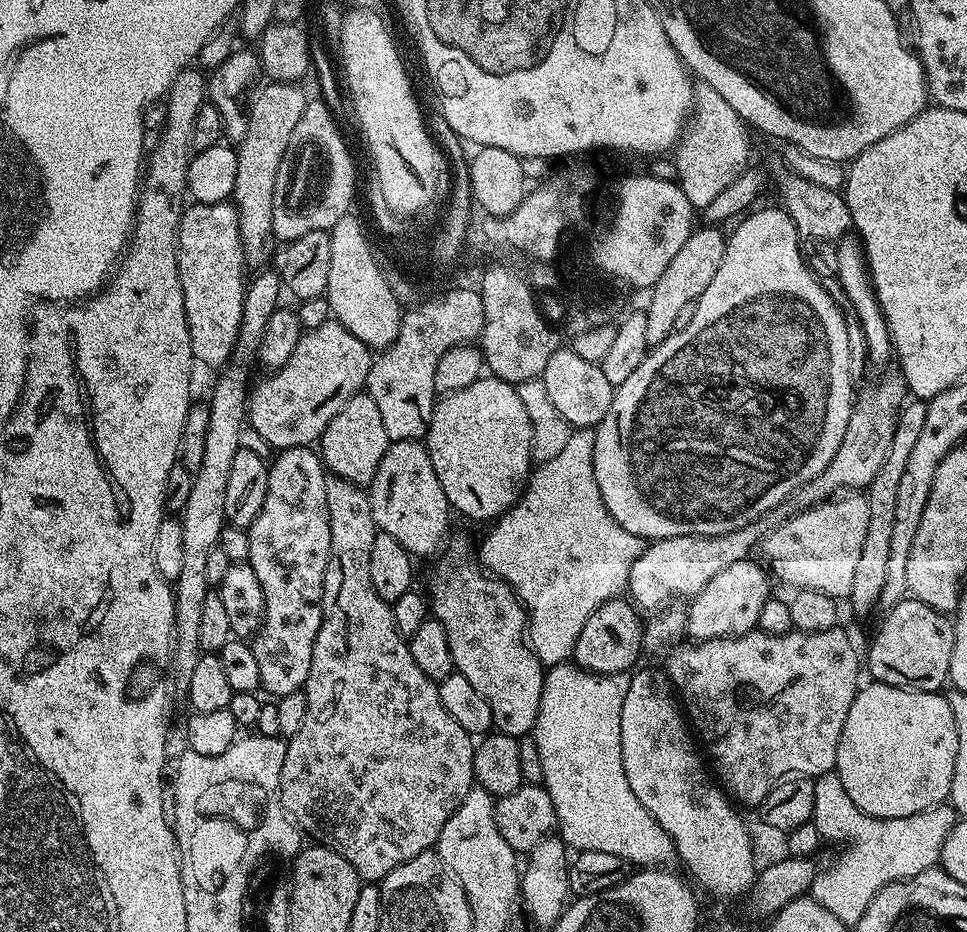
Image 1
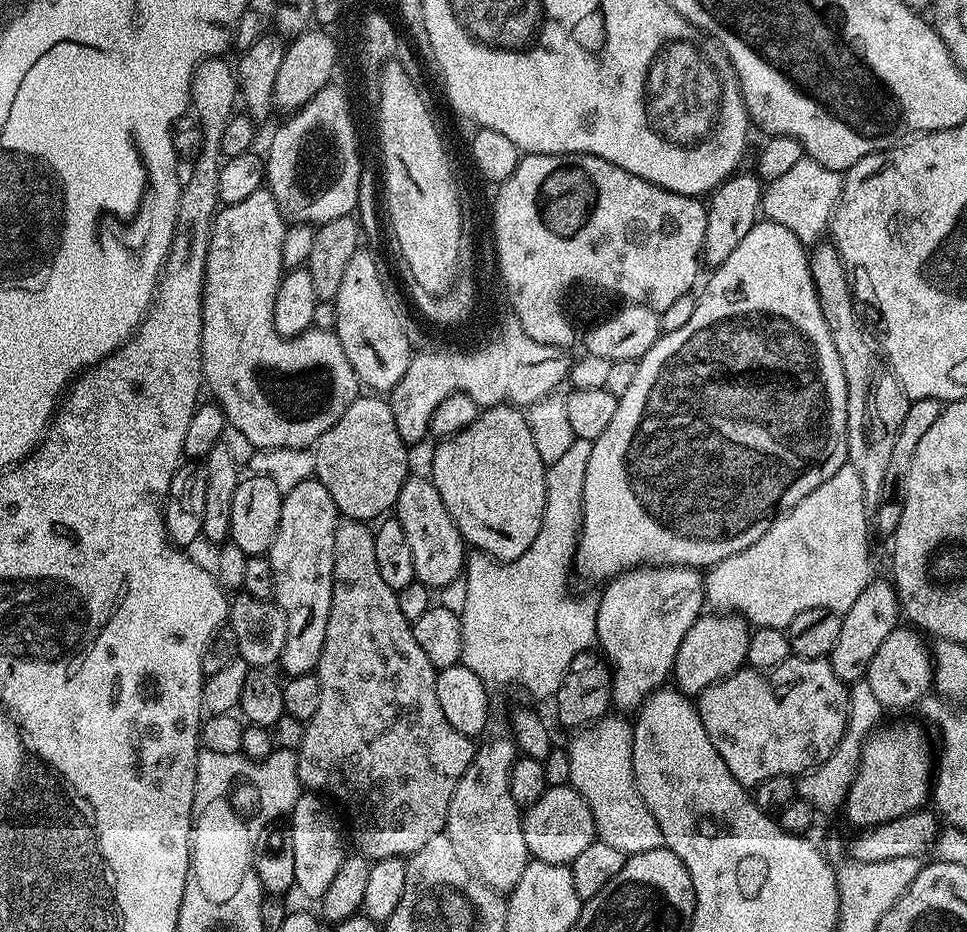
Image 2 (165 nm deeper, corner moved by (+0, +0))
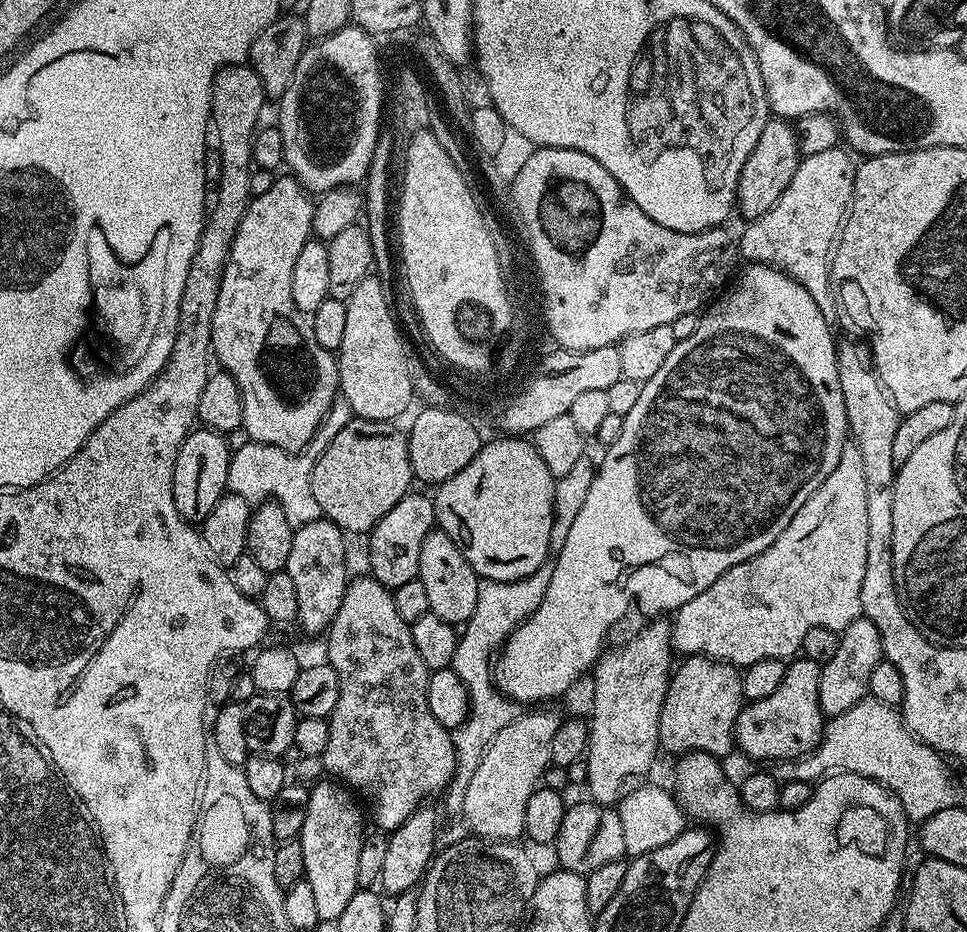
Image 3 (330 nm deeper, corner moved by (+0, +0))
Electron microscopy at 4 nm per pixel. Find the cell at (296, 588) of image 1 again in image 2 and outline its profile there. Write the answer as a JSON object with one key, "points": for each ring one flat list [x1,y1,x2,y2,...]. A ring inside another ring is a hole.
{"points":[[315,478,298,482,284,493,282,518,278,518,278,530,268,548,266,557,273,570,273,590,275,603,286,614,286,646,282,650,278,664,285,668,288,676,306,676,315,673,316,663,326,642,326,622,330,618,330,598,332,597,332,575,334,574,334,538,338,513,330,490]]}

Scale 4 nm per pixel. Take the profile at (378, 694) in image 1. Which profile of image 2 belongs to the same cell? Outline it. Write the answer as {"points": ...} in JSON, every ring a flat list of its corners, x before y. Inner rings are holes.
{"points":[[345,519,337,523,334,538,334,574,332,575,332,597,330,598,330,618,326,622,326,642,322,646,322,654,316,663,315,675,318,686,322,686,322,694,318,698,318,710,314,710,314,718,304,725,304,737,300,747,295,749,296,773,301,785,309,793,325,794,329,792,342,807,348,811,348,820,352,823,352,840,356,843,355,851,375,862,382,858,399,856,407,858,414,855,430,838,441,835,448,823,448,807,450,798,462,778,462,774,470,766,474,755,473,737,458,734,450,722,446,722,446,714,442,714,442,705,438,702,436,689,436,673,438,669,426,658,422,646,414,639,412,625,398,607,396,592,386,586,382,574,378,574,378,558,374,558,374,532,367,523,359,520]]}

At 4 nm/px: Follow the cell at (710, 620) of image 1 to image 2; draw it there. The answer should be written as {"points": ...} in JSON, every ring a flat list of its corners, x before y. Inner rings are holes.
{"points":[[739,614,699,616,694,626,686,630,686,638,682,638,682,646,678,646,678,654,674,658,672,667,675,687,685,696,696,698,710,686,722,682,739,668,745,667,748,659,749,635,750,625]]}

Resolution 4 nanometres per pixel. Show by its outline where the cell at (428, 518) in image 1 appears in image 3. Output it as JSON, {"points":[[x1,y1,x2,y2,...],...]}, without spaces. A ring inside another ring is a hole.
{"points":[[439,530,426,534,422,542,422,554,418,554,418,570,418,578,430,601,428,611,442,618,442,622,450,622,454,626,467,624,470,614,474,614,474,602,478,602,481,579,470,566,470,562,466,562,462,550,458,550,450,534]]}

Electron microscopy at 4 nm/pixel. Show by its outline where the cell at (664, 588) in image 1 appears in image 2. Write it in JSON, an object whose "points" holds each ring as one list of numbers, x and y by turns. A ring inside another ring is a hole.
{"points":[[641,566,613,576,603,588,604,593,599,593,596,606,596,644,612,669,613,705,621,713,632,714,653,692,665,687,667,680,664,679,672,676,678,646,682,646,686,630,694,626,694,622,706,608,704,576,694,568]]}

